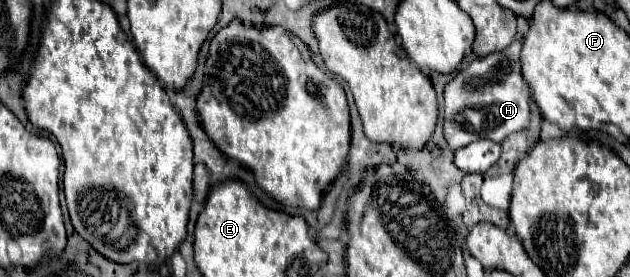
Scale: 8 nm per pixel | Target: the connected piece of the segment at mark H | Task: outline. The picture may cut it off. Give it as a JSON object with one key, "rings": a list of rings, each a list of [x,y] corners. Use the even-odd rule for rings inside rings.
{"rings":[[[522,36],[514,38],[514,42],[508,48],[504,48],[502,52],[492,52],[490,56],[470,62],[466,70],[460,70],[456,74],[456,78],[452,82],[448,82],[448,86],[444,90],[444,136],[450,144],[450,148],[458,150],[458,148],[464,148],[482,138],[488,138],[492,142],[502,142],[508,134],[526,130],[530,126],[532,94],[530,94],[526,80],[522,78],[520,48],[522,48]]]}

